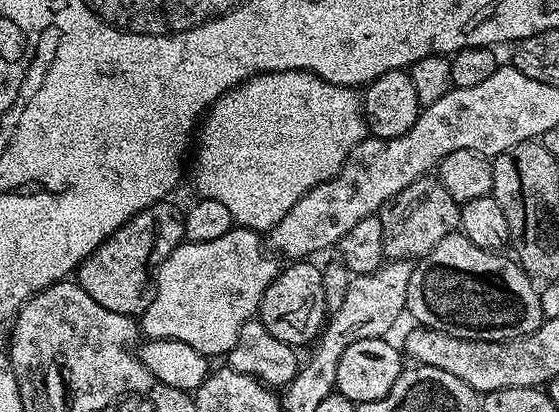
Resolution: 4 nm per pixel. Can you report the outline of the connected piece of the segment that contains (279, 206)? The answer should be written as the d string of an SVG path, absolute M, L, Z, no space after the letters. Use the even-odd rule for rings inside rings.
M284 70L283 72L271 72L270 74L256 74L253 78L249 78L247 81L239 83L235 88L231 88L223 96L219 96L219 100L215 100L213 105L205 111L199 123L199 129L195 134L197 159L191 162L193 186L198 190L196 193L200 197L219 200L219 204L227 204L227 209L231 211L233 221L238 227L267 232L275 224L279 224L279 220L283 220L283 216L287 216L287 212L291 212L291 208L295 208L295 204L307 191L315 188L321 182L334 178L344 168L349 153L366 137L367 127L363 98L354 87L336 86L330 82L325 82L319 76L308 74L305 70Z

